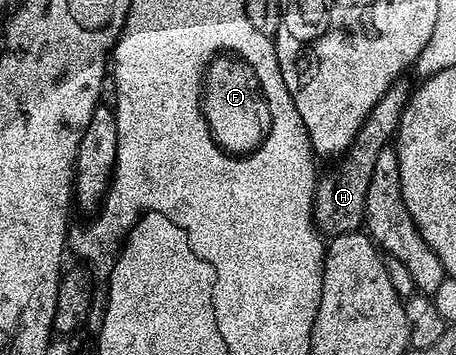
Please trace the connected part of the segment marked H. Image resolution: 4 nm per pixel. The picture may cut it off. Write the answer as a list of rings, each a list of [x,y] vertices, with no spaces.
[[[401,77],[390,85],[390,89],[384,94],[382,101],[378,101],[378,105],[374,105],[374,109],[362,125],[362,129],[358,129],[351,147],[339,160],[339,163],[341,162],[340,168],[337,171],[330,172],[325,179],[323,176],[317,182],[316,198],[312,204],[312,220],[316,223],[316,230],[321,235],[331,237],[361,230],[364,214],[366,213],[366,189],[370,189],[370,177],[374,174],[374,161],[378,161],[378,153],[382,153],[382,149],[393,142],[396,130],[400,127],[400,115],[404,112],[406,104],[408,104],[408,96],[414,90],[413,84],[408,84],[406,80],[407,78]]]

